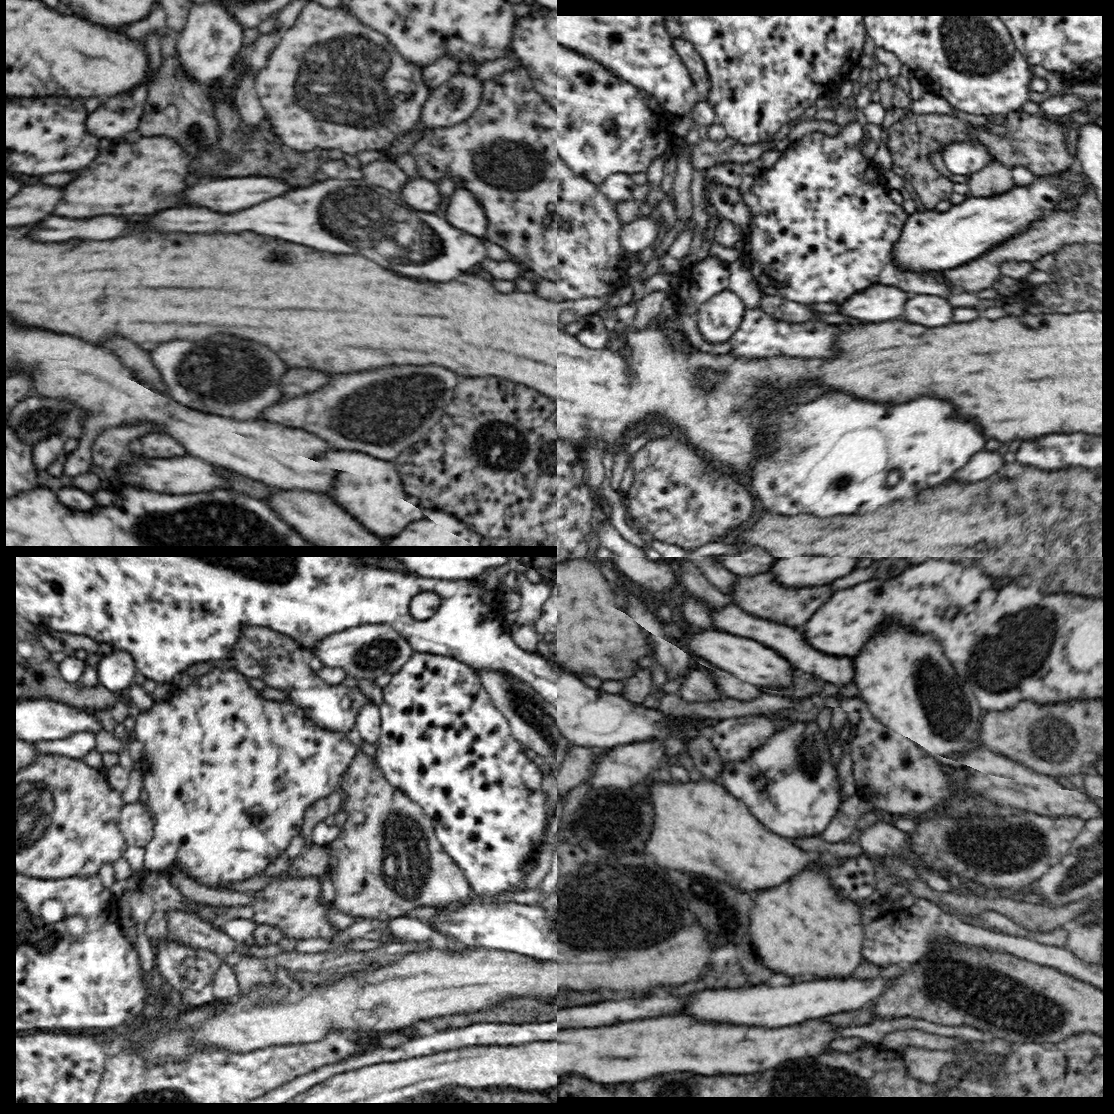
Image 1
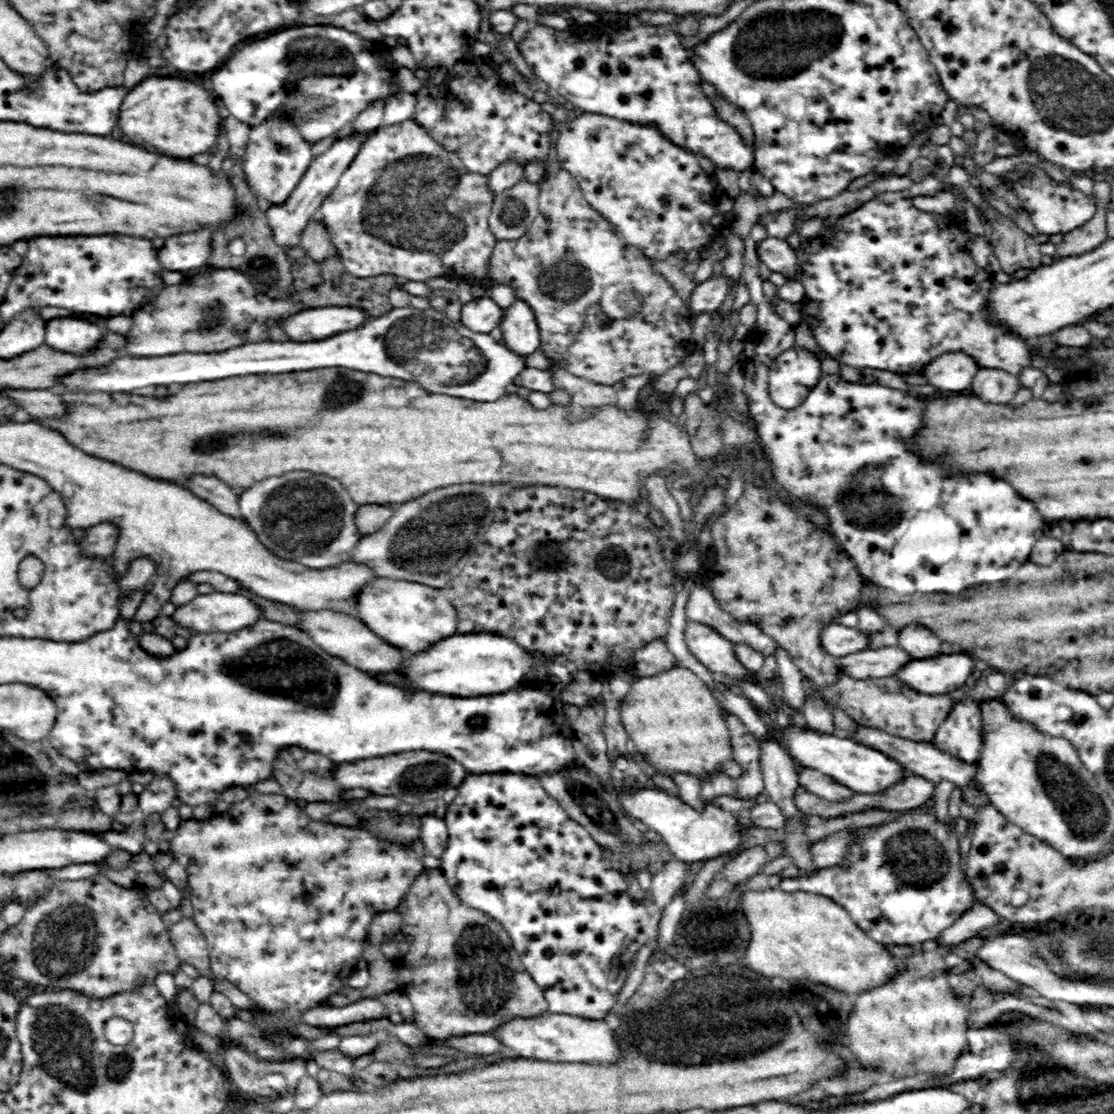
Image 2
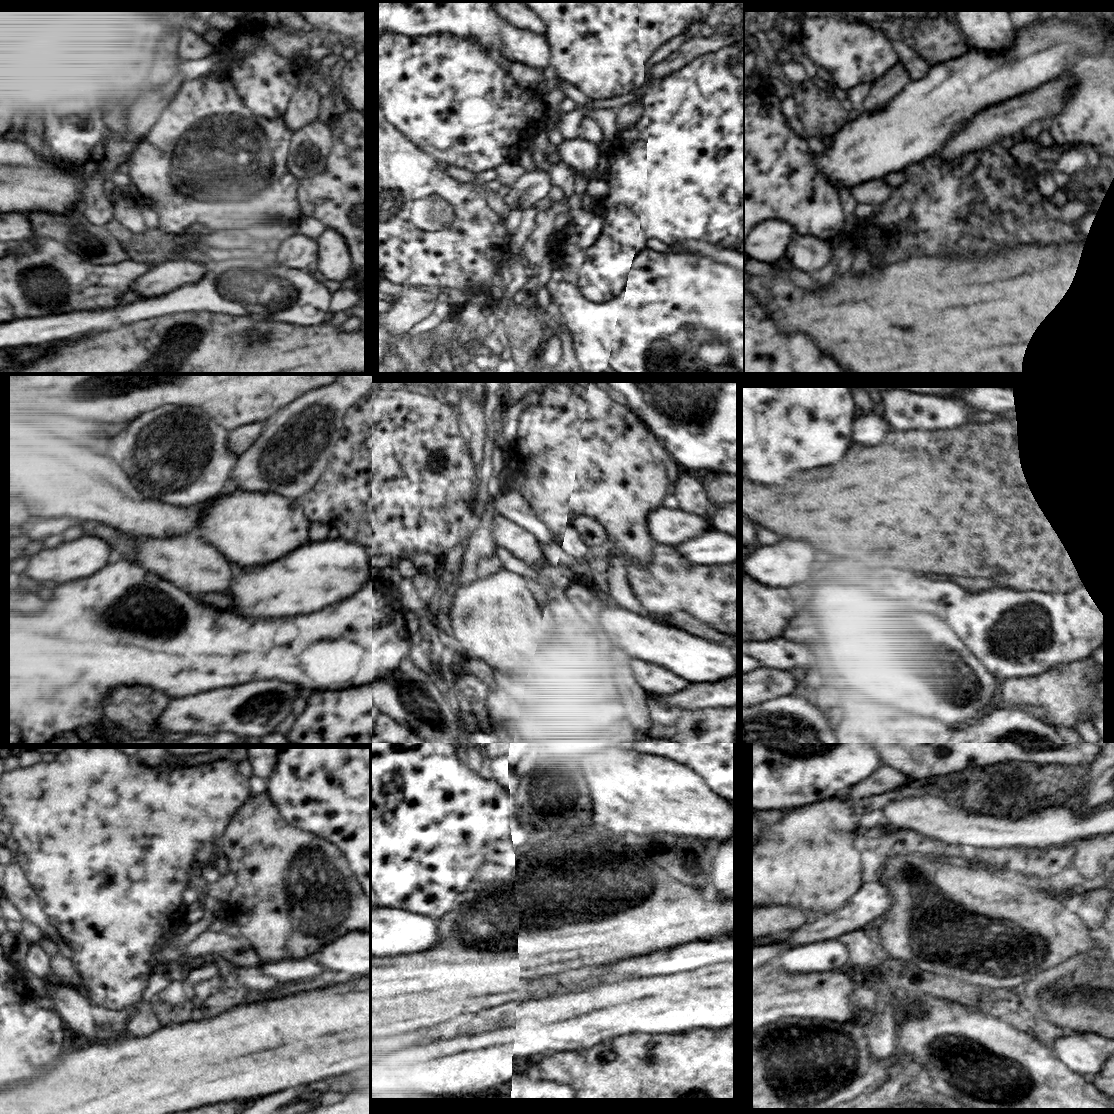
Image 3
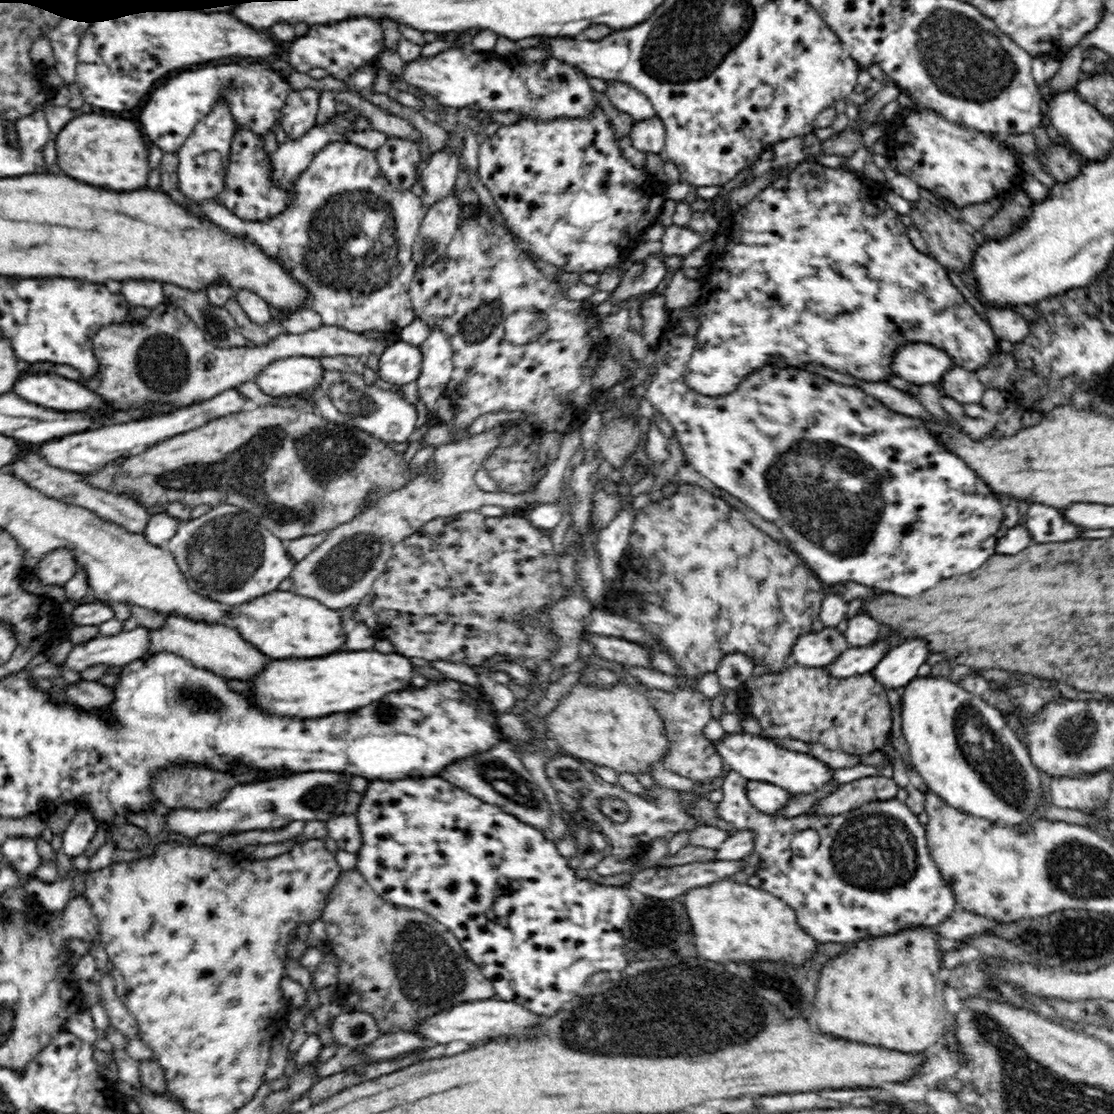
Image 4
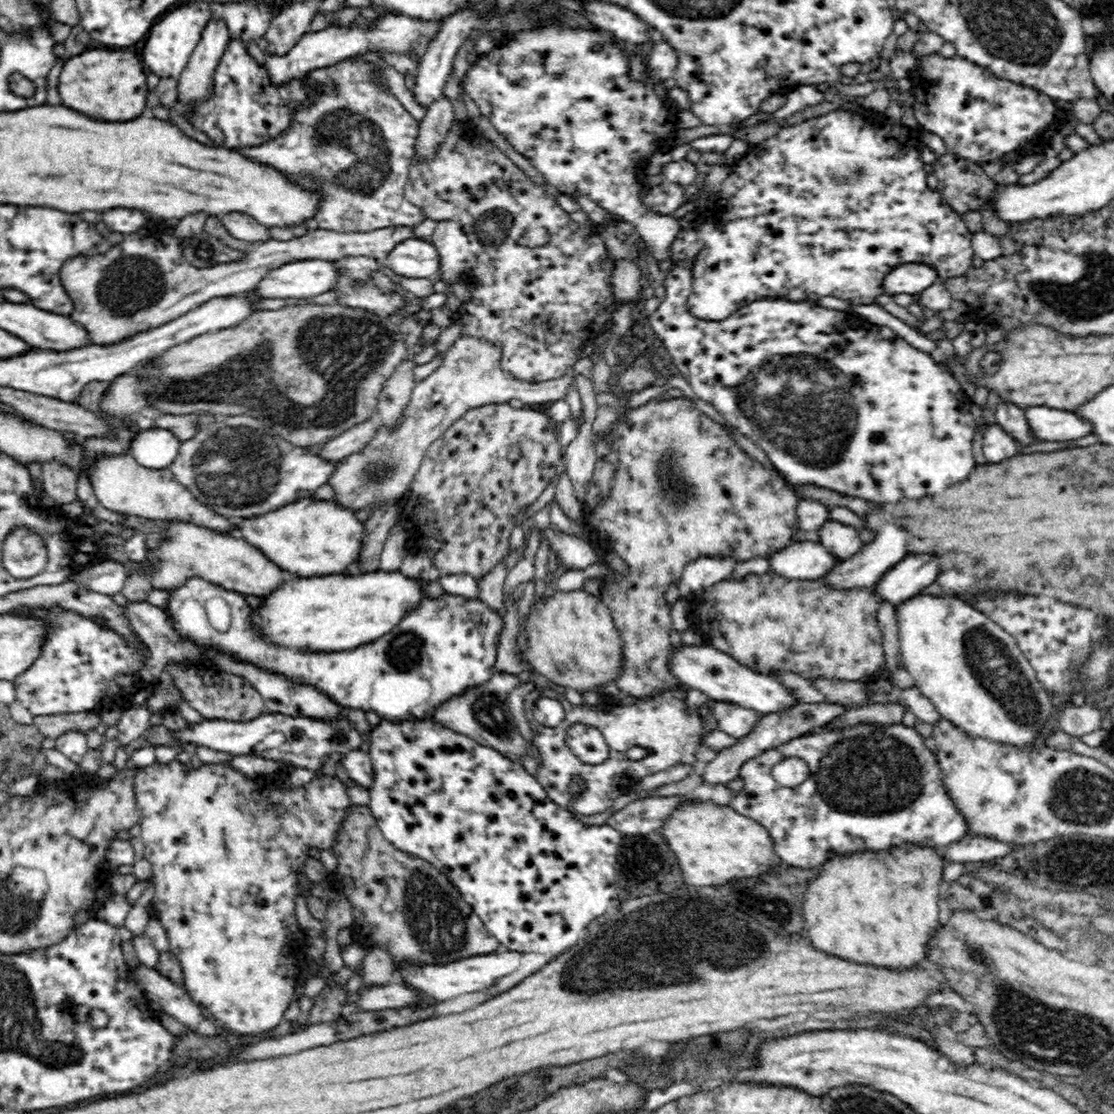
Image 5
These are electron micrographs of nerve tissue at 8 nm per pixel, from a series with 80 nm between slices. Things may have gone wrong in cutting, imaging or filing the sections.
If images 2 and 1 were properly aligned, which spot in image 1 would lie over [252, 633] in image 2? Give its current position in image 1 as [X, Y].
[191, 498]

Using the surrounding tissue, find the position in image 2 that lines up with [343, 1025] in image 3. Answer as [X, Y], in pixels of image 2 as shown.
[503, 1104]

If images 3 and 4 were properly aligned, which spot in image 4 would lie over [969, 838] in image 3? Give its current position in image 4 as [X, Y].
[1044, 993]

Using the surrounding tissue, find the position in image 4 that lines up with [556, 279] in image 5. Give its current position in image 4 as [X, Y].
[539, 375]

